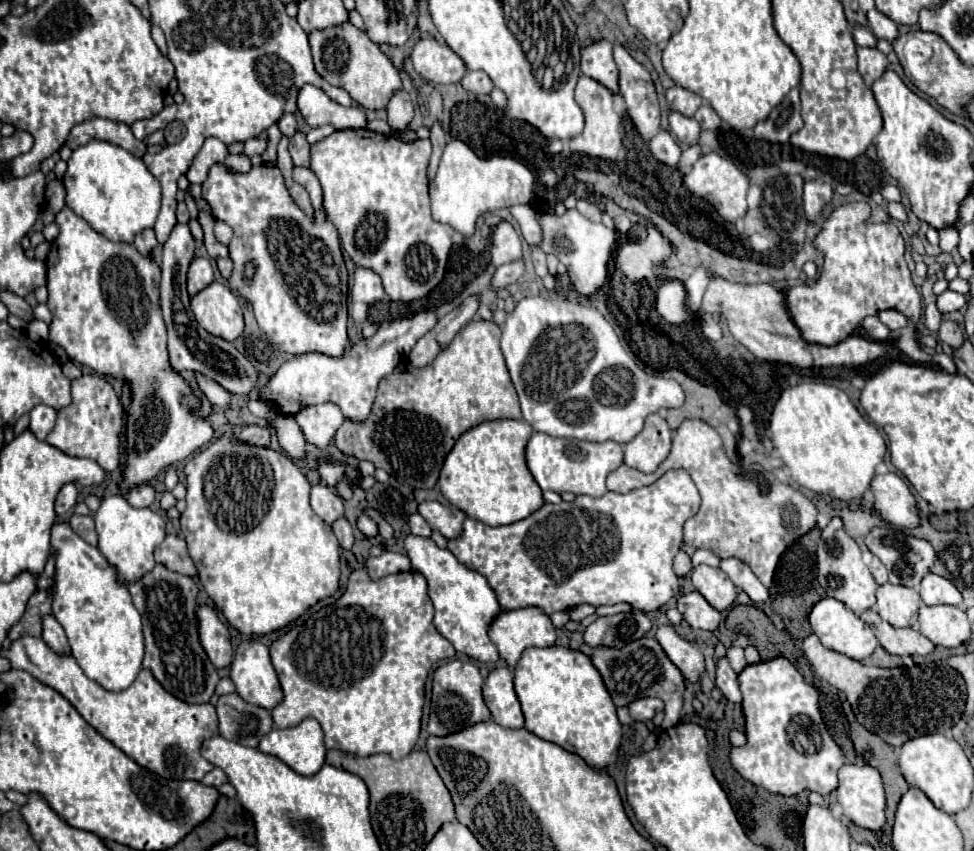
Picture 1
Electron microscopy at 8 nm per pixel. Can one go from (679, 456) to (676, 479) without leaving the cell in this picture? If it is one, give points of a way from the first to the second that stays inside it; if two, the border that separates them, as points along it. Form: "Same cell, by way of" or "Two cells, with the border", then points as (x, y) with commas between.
Two cells, with the border (608, 491), (630, 492), (631, 490), (653, 484), (670, 469), (686, 470), (697, 485), (702, 502), (697, 514), (685, 522), (683, 530), (684, 546)

